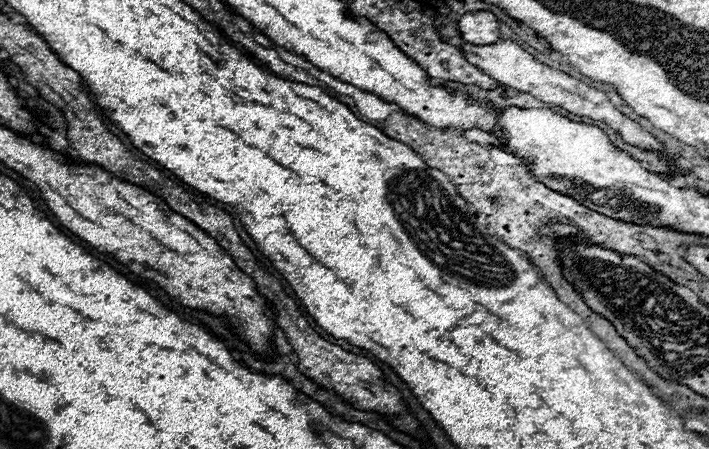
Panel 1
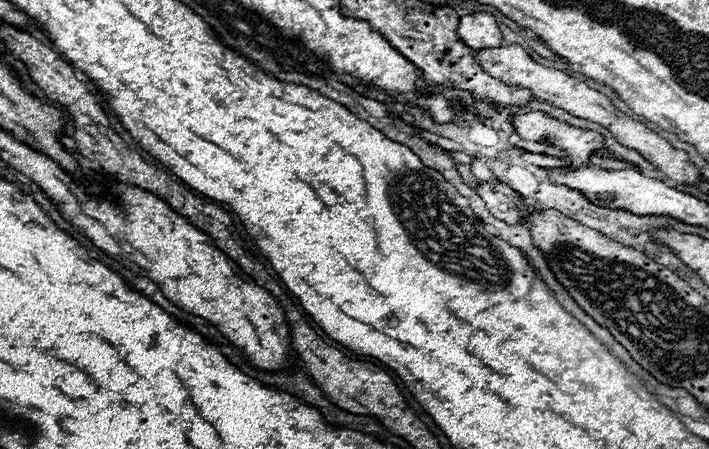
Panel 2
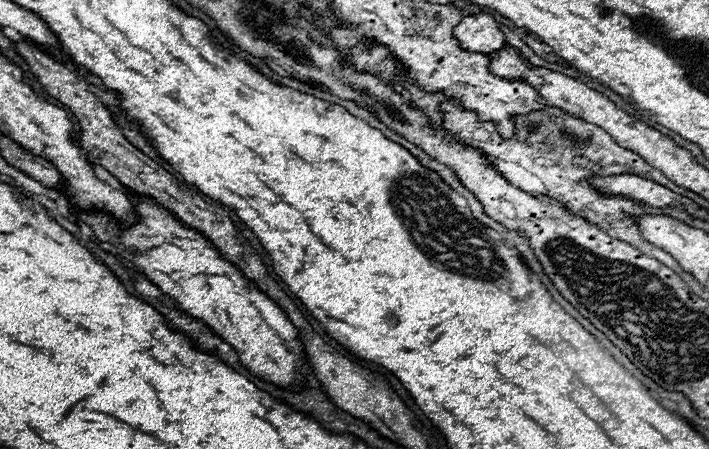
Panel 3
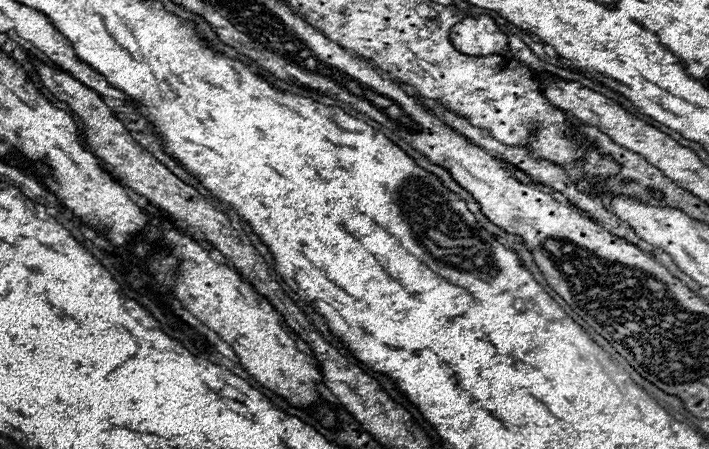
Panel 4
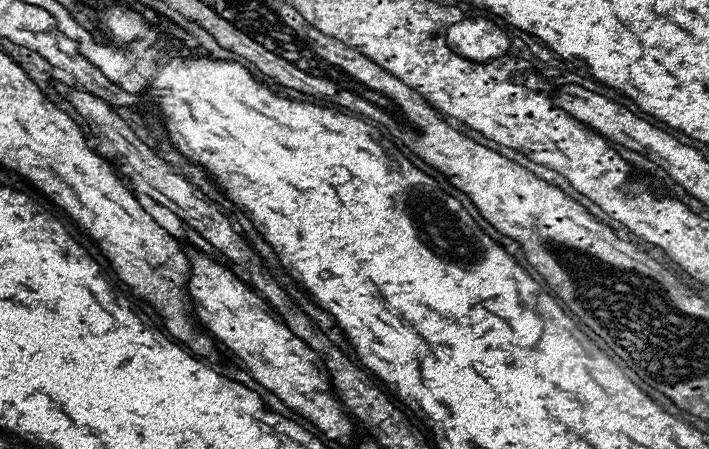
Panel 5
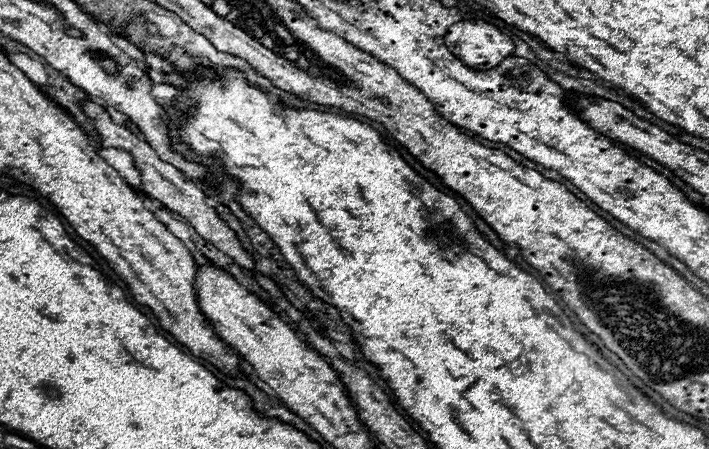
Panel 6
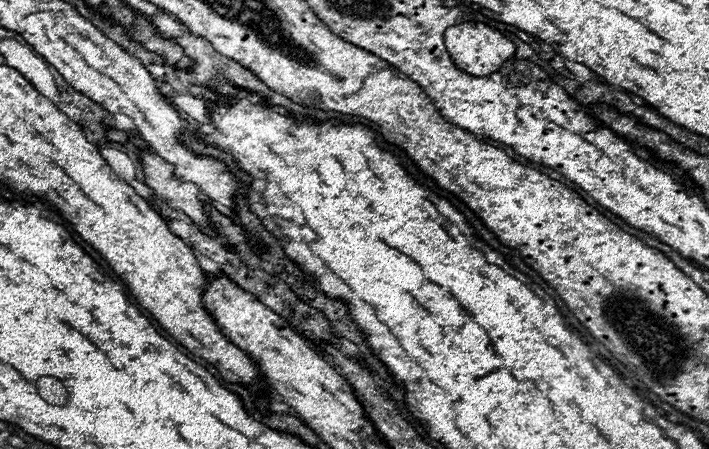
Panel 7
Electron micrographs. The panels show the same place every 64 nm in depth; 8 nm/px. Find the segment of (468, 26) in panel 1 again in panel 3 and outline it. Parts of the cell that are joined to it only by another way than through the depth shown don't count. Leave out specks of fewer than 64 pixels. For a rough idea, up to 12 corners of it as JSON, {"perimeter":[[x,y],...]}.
{"perimeter":[[490,14],[464,16],[454,38],[468,52],[492,54],[506,38]]}

